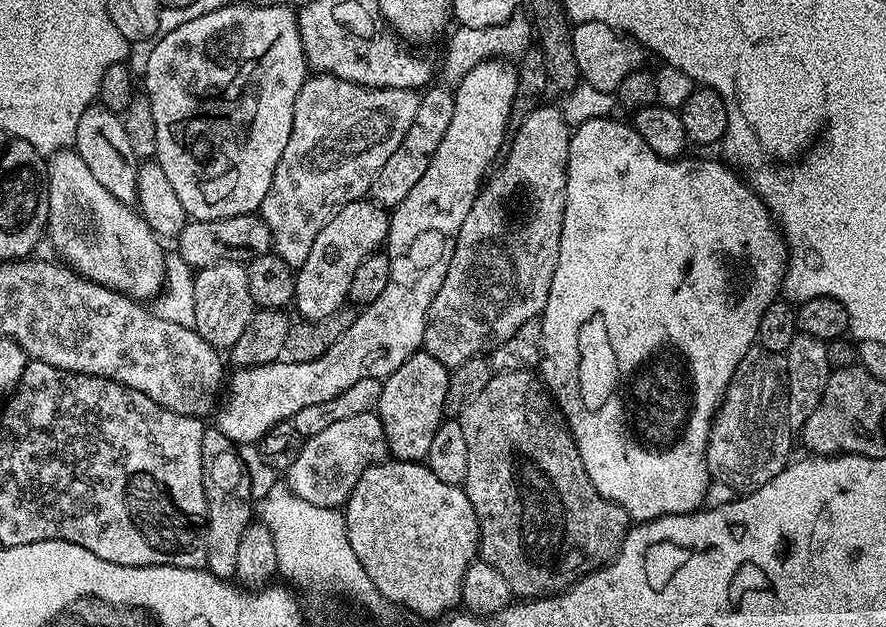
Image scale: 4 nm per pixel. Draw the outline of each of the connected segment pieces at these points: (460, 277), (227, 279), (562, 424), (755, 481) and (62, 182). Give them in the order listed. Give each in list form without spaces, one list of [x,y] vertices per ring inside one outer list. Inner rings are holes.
[[[546,107],[533,110],[522,126],[515,129],[513,136],[516,137],[513,140],[511,137],[503,157],[504,165],[502,160],[487,177],[476,195],[474,206],[470,206],[470,214],[466,214],[466,222],[462,222],[462,230],[456,234],[446,278],[438,294],[434,294],[434,302],[430,302],[422,348],[450,370],[466,362],[466,358],[491,353],[492,349],[506,342],[522,322],[537,319],[548,301],[562,242],[566,190],[564,167],[568,165],[570,125],[559,107]]]
[[[235,260],[218,262],[195,273],[194,327],[211,348],[229,350],[250,323],[254,305],[250,298],[250,286],[246,282],[247,273],[247,267]]]
[[[535,371],[531,372],[497,372],[493,375],[486,390],[475,393],[458,417],[464,437],[466,437],[467,465],[466,478],[463,482],[466,498],[470,498],[470,506],[474,506],[474,514],[480,531],[479,559],[490,562],[502,578],[506,578],[506,586],[510,586],[513,597],[539,598],[542,596],[555,596],[572,587],[581,576],[603,568],[608,561],[613,560],[620,553],[622,542],[626,538],[630,521],[626,510],[598,494],[594,490],[594,482],[590,482],[590,474],[586,474],[586,466],[582,466],[582,454],[578,454],[578,446],[568,429],[568,421],[560,413],[552,393],[544,386],[544,381]]]
[[[753,346],[748,353],[742,358],[742,362],[738,362],[738,366],[734,370],[734,376],[730,382],[730,386],[726,390],[723,401],[718,409],[718,415],[712,422],[712,433],[708,439],[708,449],[706,450],[706,462],[708,463],[708,475],[712,480],[721,480],[726,485],[735,488],[737,493],[747,494],[753,492],[756,488],[766,486],[766,482],[770,482],[770,478],[774,478],[779,472],[790,463],[788,456],[792,452],[792,436],[794,440],[794,428],[790,425],[790,417],[788,415],[788,375],[786,374],[786,362],[783,355],[778,352],[771,352],[759,346]]]
[[[75,150],[56,152],[47,161],[46,179],[48,182],[48,226],[47,239],[52,239],[61,261],[77,275],[86,280],[101,284],[103,288],[113,288],[124,296],[130,296],[137,302],[148,302],[164,287],[164,261],[160,237],[155,236],[150,226],[135,207],[118,202],[94,174],[90,174],[90,166],[82,162]]]

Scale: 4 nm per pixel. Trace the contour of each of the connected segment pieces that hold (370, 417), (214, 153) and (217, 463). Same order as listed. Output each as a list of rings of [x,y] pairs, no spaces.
[[[375,411],[354,414],[354,418],[333,422],[322,430],[322,434],[307,437],[299,445],[296,457],[286,469],[286,483],[292,489],[292,495],[314,502],[314,506],[340,508],[347,504],[348,496],[364,471],[374,463],[389,459],[389,456],[379,415]]]
[[[230,2],[222,10],[182,22],[151,45],[144,64],[142,92],[148,97],[158,130],[154,159],[162,166],[170,186],[174,186],[174,194],[178,194],[178,202],[182,202],[191,219],[247,216],[255,213],[262,198],[266,198],[278,158],[282,158],[282,150],[290,142],[298,90],[302,90],[310,75],[296,18],[297,13],[291,12],[284,2],[274,6]]]
[[[205,427],[202,434],[202,482],[208,499],[208,529],[206,530],[206,568],[219,580],[231,581],[235,577],[238,545],[242,534],[254,520],[252,476],[240,457],[241,449],[232,443],[222,430]]]

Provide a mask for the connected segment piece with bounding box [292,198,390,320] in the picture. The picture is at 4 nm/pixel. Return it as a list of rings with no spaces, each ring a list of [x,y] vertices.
[[[365,198],[342,206],[342,210],[338,210],[338,214],[334,214],[322,230],[318,230],[318,238],[314,238],[314,247],[306,262],[302,262],[302,266],[294,272],[296,285],[292,304],[303,319],[326,318],[326,314],[334,314],[345,307],[350,281],[358,266],[362,266],[364,259],[387,241],[389,219],[389,209],[371,198]]]

